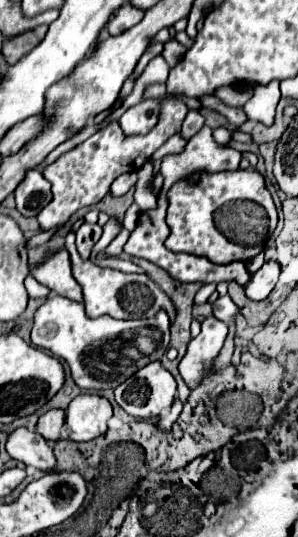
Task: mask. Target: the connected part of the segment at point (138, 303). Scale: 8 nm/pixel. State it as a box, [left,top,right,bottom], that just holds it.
[66,231,176,321]

